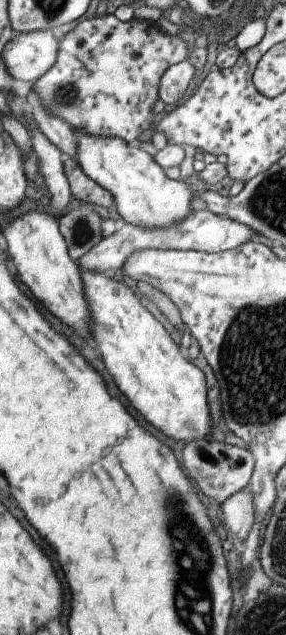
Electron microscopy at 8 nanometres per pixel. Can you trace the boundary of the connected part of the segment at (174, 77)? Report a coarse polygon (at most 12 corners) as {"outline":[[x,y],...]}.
{"outline":[[180,61],[164,70],[157,98],[176,104],[192,78],[193,66]]}

